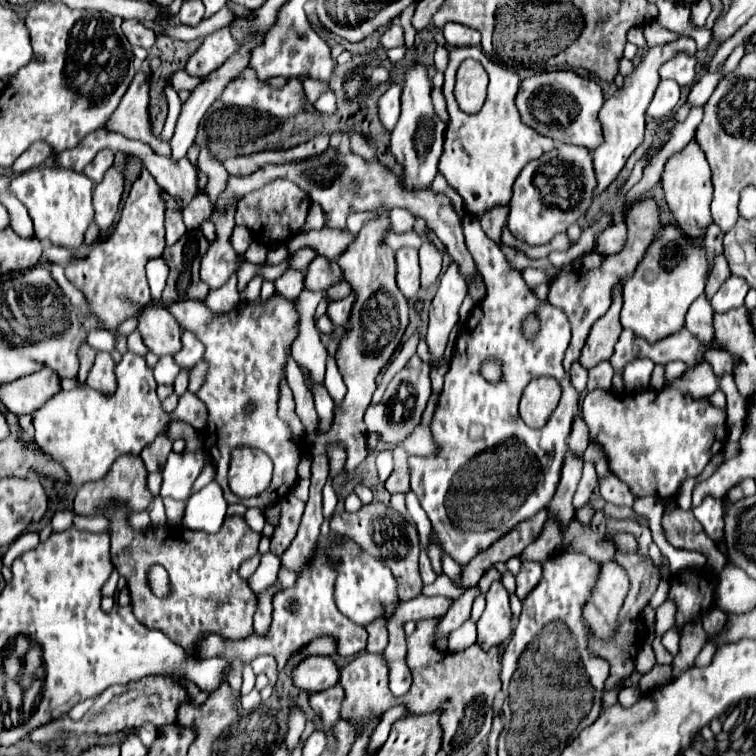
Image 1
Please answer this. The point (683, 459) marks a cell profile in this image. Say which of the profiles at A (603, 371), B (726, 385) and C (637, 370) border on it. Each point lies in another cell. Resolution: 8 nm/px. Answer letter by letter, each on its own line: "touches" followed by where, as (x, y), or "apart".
A: touches (599, 388)
B: touches (725, 421)
C: touches (636, 392)

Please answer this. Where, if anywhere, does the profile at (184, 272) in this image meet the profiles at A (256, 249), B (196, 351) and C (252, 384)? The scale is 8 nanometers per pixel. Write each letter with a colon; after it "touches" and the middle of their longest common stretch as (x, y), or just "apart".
A: apart
B: apart
C: touches (186, 299)

